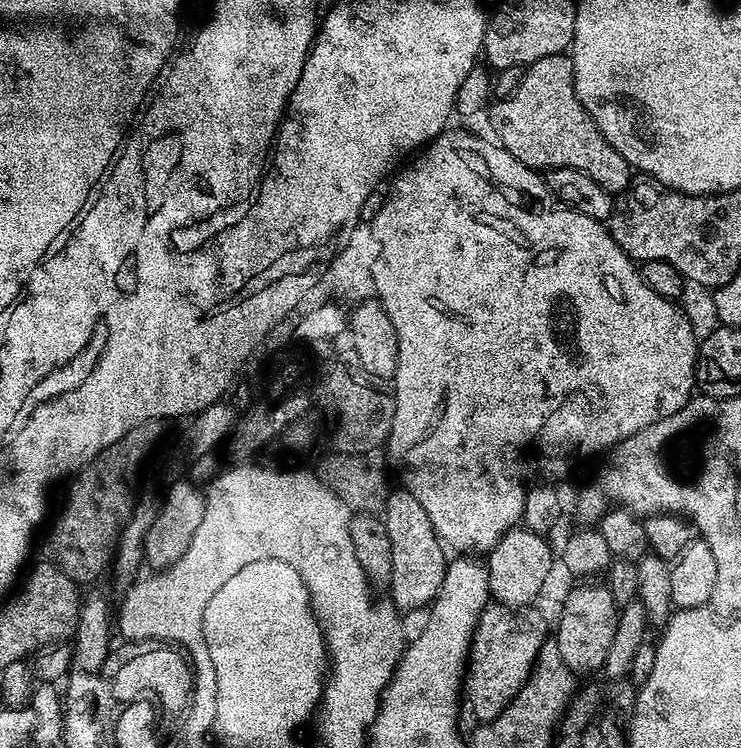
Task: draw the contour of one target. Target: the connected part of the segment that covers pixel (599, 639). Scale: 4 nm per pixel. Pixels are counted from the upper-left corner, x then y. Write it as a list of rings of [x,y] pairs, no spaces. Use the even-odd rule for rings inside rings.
[[[580,582],[577,583],[580,584],[577,588],[569,590],[568,597],[560,608],[560,621],[554,624],[554,642],[562,654],[562,660],[577,674],[599,673],[603,669],[620,617],[620,608],[607,583],[592,583],[596,582]]]

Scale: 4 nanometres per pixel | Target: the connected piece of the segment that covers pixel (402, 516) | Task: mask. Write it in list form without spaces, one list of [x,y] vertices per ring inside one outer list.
[[[403,486],[397,487],[388,495],[386,509],[382,519],[386,534],[390,534],[390,554],[392,555],[392,579],[390,581],[390,599],[397,609],[427,609],[440,593],[442,578],[448,569],[449,557],[426,509],[415,500]]]

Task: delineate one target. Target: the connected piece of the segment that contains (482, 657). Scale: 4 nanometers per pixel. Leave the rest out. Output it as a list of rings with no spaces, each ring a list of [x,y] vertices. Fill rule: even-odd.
[[[492,602],[482,614],[476,633],[472,636],[472,651],[462,685],[467,707],[468,704],[472,707],[477,721],[487,722],[498,718],[498,714],[506,710],[506,706],[532,675],[538,654],[550,636],[550,624],[544,621],[543,614],[532,611],[505,608]]]

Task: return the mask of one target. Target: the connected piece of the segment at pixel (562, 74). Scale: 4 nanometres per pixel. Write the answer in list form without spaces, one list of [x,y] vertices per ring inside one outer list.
[[[561,54],[542,58],[538,62],[528,65],[518,90],[514,90],[514,94],[510,94],[510,98],[497,99],[491,105],[491,114],[492,128],[496,131],[495,139],[500,147],[505,148],[510,154],[514,154],[514,158],[518,158],[518,162],[522,162],[528,168],[582,170],[586,174],[590,174],[590,178],[594,178],[594,182],[598,182],[598,186],[602,186],[613,194],[623,193],[634,179],[634,170],[626,162],[626,158],[622,158],[622,154],[618,154],[614,150],[614,146],[610,146],[610,142],[606,142],[606,138],[600,133],[600,127],[592,121],[592,115],[582,106],[574,86],[574,66],[571,55]]]

